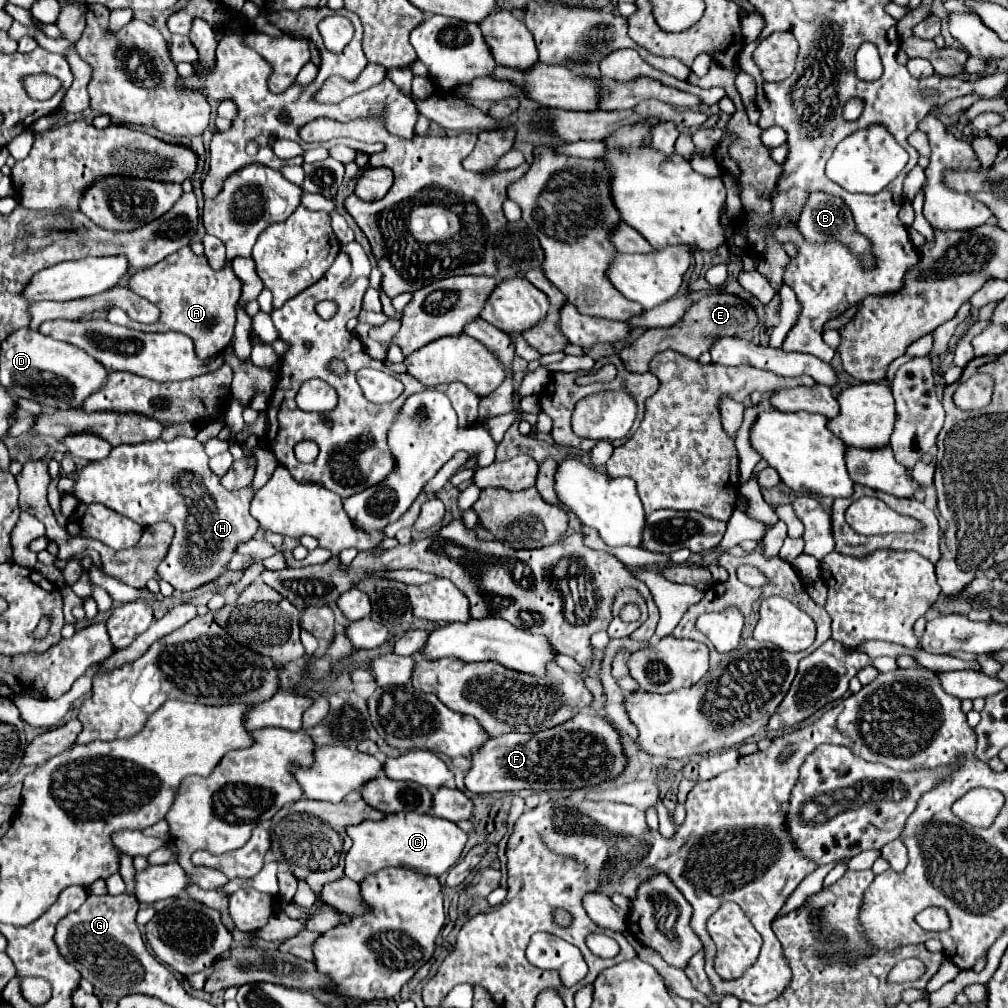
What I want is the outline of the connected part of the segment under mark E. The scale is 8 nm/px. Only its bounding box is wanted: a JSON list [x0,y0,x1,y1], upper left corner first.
[619,295,757,373]

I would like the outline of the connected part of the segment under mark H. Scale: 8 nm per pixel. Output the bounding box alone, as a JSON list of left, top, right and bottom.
[73,437,259,591]

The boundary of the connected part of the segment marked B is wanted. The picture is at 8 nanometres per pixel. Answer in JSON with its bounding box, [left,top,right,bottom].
[799,193,873,267]

